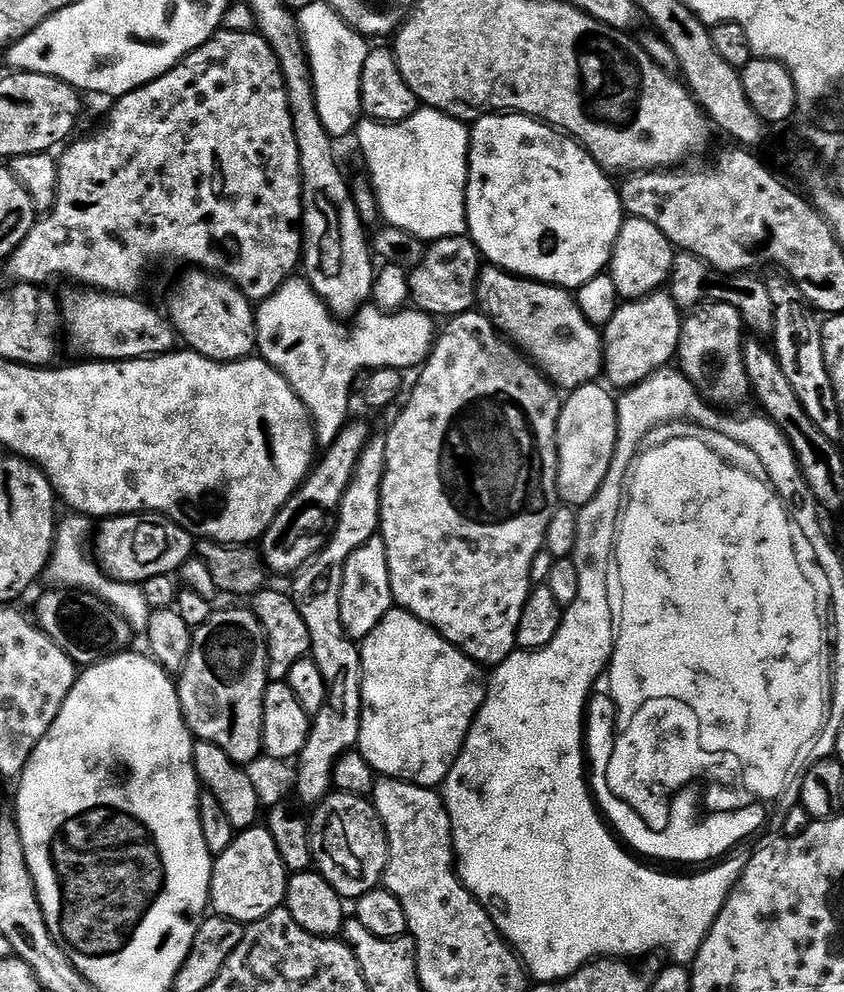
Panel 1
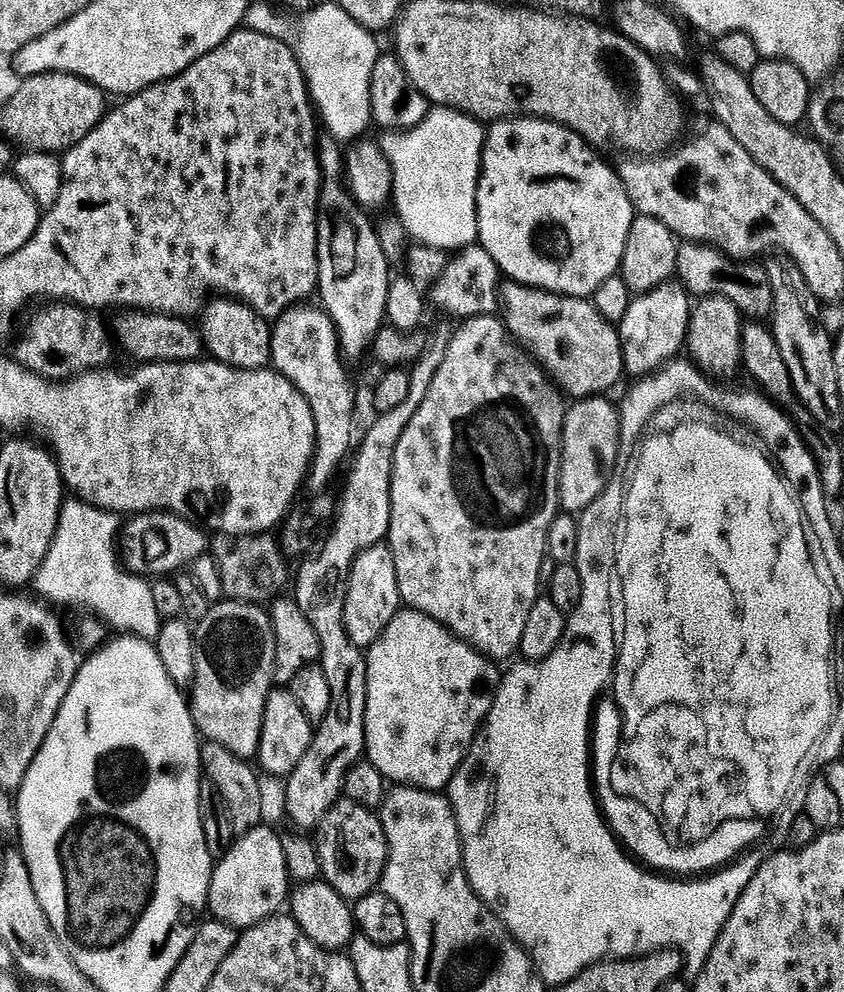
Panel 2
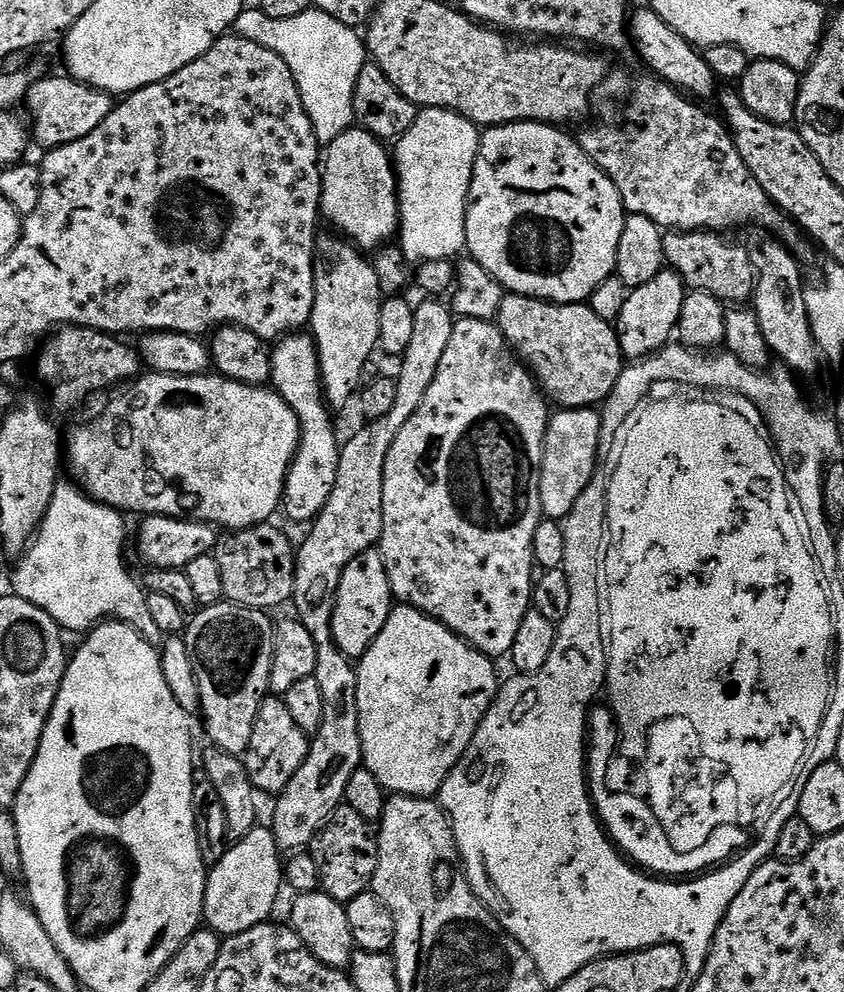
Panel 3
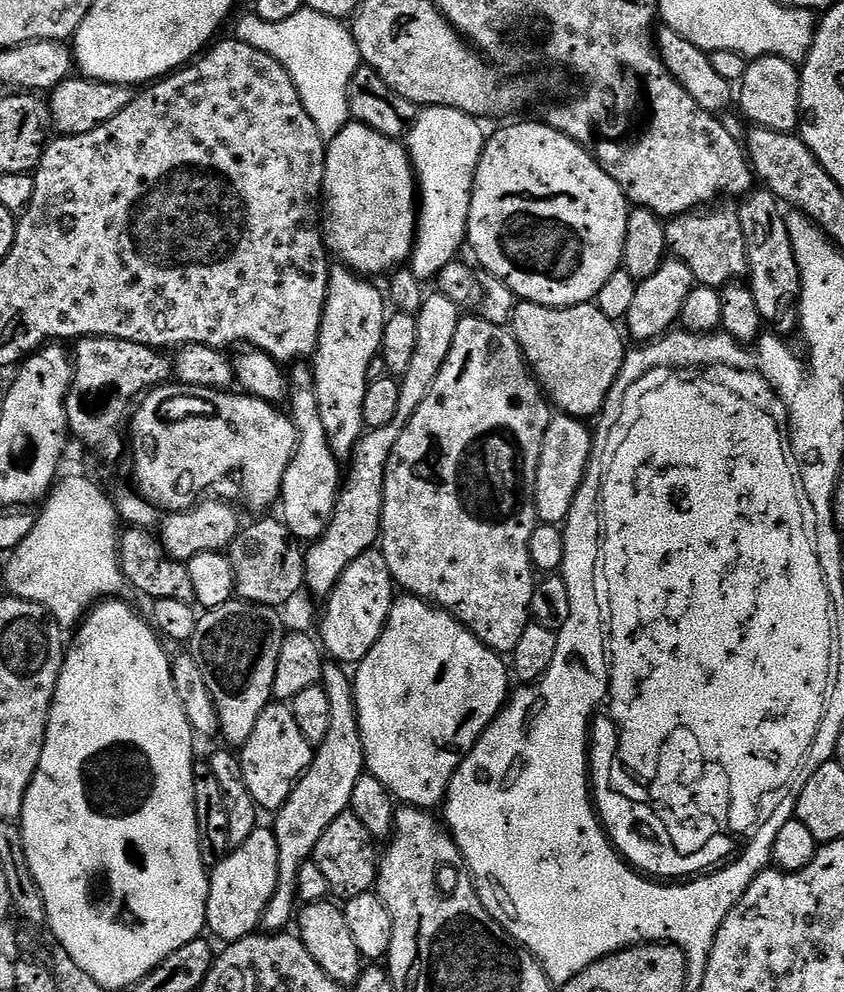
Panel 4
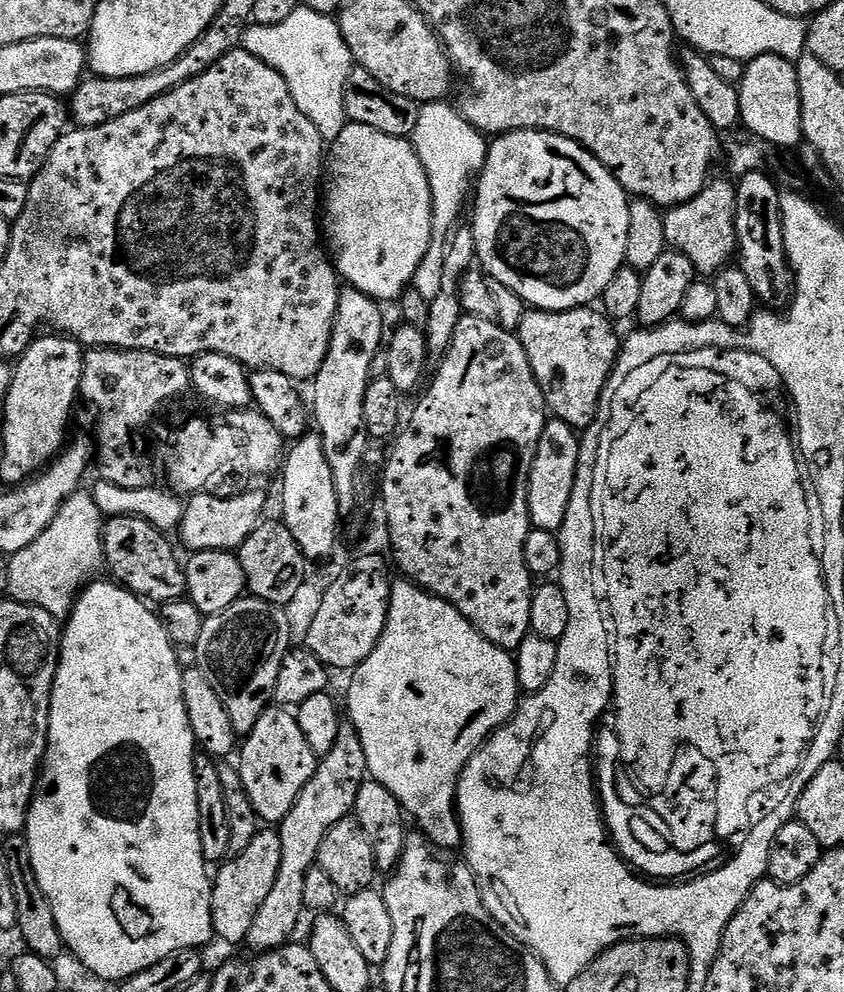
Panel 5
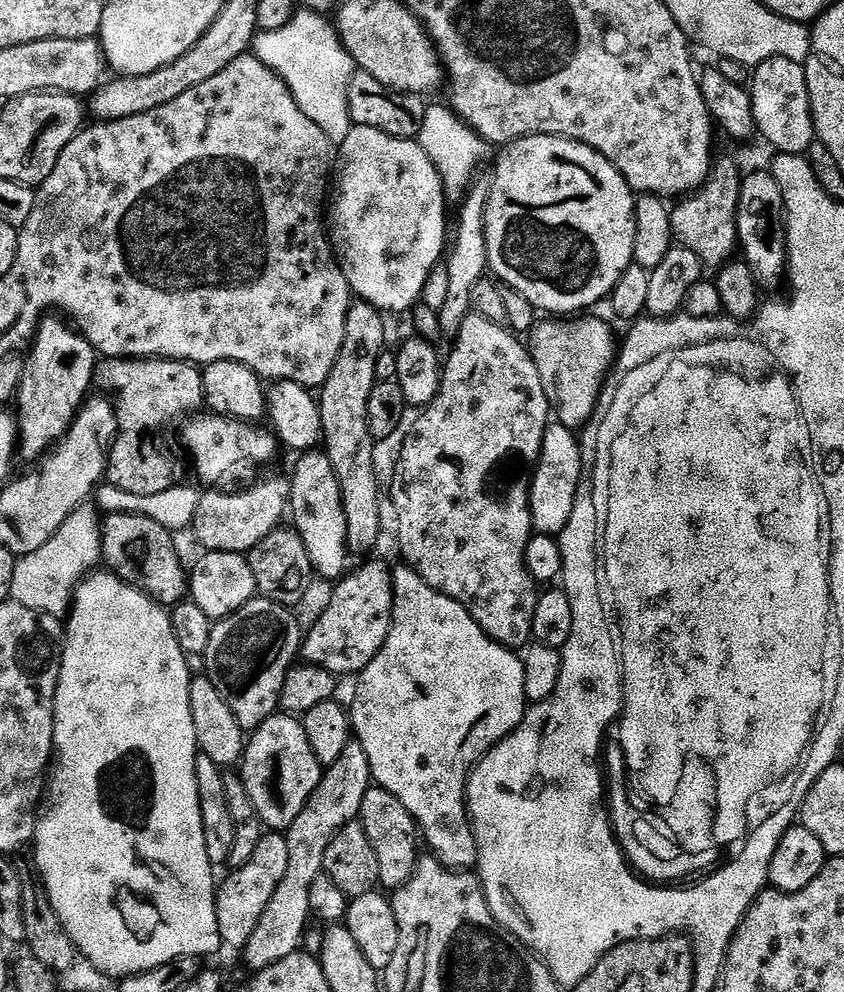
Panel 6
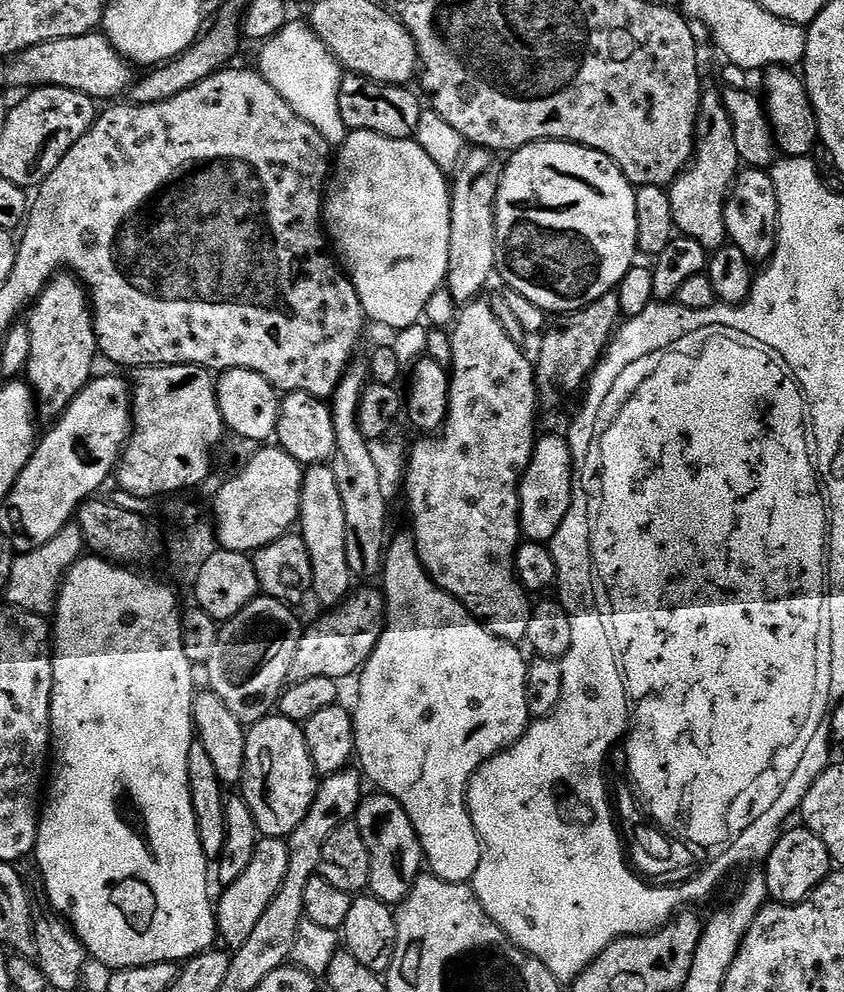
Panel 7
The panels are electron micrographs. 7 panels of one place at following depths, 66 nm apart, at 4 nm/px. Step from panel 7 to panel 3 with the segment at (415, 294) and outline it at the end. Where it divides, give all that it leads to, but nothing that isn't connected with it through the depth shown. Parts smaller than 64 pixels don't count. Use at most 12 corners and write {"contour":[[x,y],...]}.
{"contour":[[353,126],[326,148],[320,211],[361,250],[400,226],[389,149]]}

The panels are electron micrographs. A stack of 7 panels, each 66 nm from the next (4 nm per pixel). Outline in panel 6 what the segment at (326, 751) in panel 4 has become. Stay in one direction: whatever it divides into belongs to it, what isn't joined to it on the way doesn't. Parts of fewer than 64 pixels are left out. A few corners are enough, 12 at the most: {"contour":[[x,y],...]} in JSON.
{"contour":[[355,742],[286,829],[286,875],[250,942],[249,973],[301,951],[326,846],[373,784]]}

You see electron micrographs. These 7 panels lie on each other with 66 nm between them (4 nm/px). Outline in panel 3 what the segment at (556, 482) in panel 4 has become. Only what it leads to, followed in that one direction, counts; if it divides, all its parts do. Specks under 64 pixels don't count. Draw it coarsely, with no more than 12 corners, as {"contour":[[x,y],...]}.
{"contour":[[561,409],[541,466],[543,515],[567,519],[597,470],[603,417]]}

